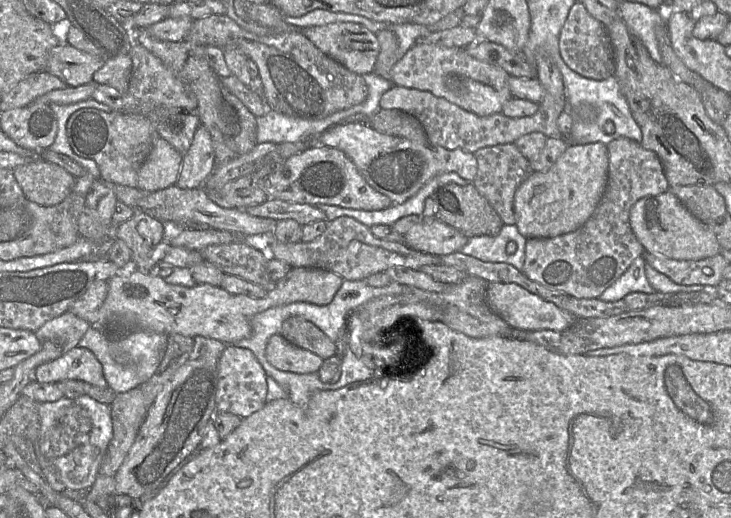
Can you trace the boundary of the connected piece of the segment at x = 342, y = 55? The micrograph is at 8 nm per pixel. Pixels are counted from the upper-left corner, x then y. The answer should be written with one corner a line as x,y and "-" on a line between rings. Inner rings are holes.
336,22
301,29
303,34
324,54
340,62
350,71
365,75
372,73
380,52
377,35
359,23

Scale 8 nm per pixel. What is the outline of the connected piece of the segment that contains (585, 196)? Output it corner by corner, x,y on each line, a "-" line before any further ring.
606,144
568,145
548,171
533,172
517,188
514,214
520,234
527,239
552,238
579,229
591,217
603,197
608,169

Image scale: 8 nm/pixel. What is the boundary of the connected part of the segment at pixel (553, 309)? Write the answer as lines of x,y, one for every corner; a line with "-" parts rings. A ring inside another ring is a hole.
488,283
486,300
491,310
505,320
512,330
522,332
538,330
563,331
577,319
574,314
542,299
516,283

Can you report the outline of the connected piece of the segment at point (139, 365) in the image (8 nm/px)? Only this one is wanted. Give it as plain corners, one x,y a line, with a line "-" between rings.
90,325
77,347
86,348
93,353
102,366
103,375
109,388
116,394
125,393
149,380
156,372
164,356
168,335
137,329
112,345
112,355
109,352
109,341
106,334
96,325

